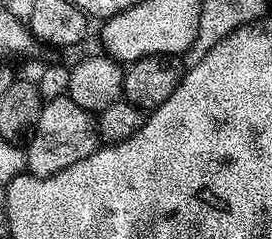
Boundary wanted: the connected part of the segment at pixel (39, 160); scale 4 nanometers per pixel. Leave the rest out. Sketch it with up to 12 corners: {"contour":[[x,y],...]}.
{"contour":[[69,96],[42,103],[24,146],[43,178],[100,149],[96,118]]}

